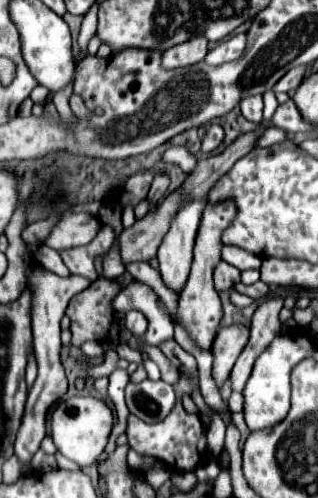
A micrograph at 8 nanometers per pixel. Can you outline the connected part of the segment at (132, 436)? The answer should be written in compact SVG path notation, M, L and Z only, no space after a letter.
M182 375L180 383L174 387L176 395L178 395L178 403L174 407L174 411L160 423L144 423L142 419L130 415L128 417L128 443L134 451L138 451L140 455L150 455L158 461L162 461L164 465L178 469L178 471L194 471L196 465L200 463L202 455L206 453L206 427L200 421L198 415L188 415L182 407L182 393L190 393L190 381Z

